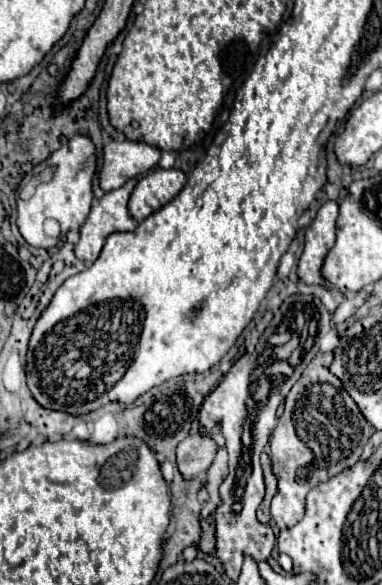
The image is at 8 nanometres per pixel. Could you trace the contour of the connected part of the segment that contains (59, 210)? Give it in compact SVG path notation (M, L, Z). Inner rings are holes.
M74 136L70 138L66 148L56 150L44 164L38 164L32 174L38 174L46 170L48 166L54 166L54 174L48 182L40 182L34 190L34 196L30 200L20 200L16 198L18 204L18 230L22 238L34 246L34 248L52 248L50 238L44 234L44 220L52 218L60 222L62 234L68 234L70 230L78 230L92 206L92 176L96 168L96 154L94 154L94 144L86 136Z

